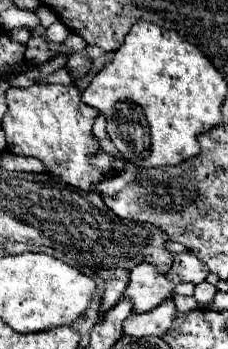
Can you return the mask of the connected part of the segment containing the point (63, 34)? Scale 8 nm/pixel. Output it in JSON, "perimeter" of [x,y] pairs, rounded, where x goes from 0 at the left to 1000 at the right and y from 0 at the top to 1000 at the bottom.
{"perimeter":[[[250,57],[241,69],[224,69],[224,74],[197,86],[197,103],[206,103],[224,120],[281,120],[307,95],[311,86],[276,69],[268,57]]]}

